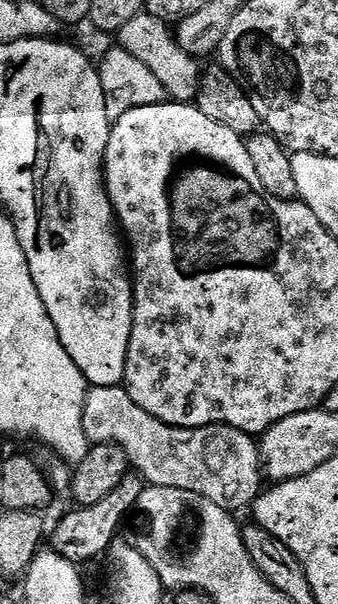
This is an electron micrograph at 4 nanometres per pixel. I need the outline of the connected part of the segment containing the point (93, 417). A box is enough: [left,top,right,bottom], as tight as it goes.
[83,386,259,513]

